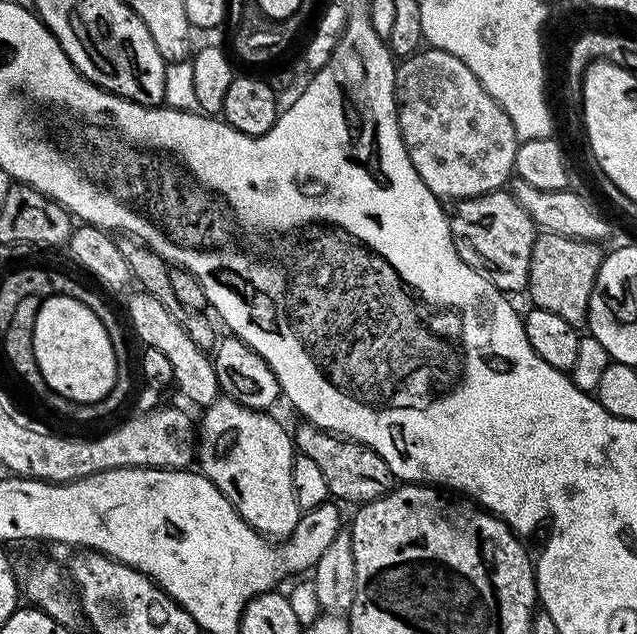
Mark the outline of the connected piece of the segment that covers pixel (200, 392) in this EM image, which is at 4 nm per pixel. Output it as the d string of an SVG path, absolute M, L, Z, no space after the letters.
M143 292L135 293L128 298L127 321L130 323L131 333L136 333L144 346L158 348L158 352L162 352L166 355L166 360L170 360L170 368L174 368L172 381L175 389L180 389L182 397L189 398L194 405L200 406L199 408L207 408L211 402L221 397L218 376L212 367L211 357L188 338L182 324L178 324L178 320L174 320L174 316L170 316L170 312L166 312L166 308L158 304L158 300Z

